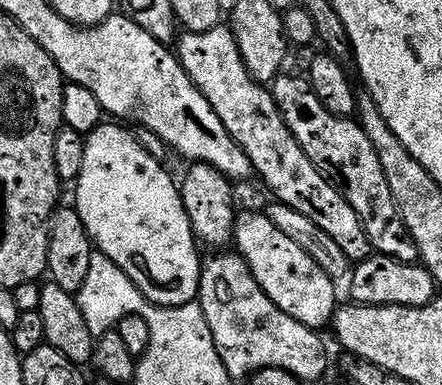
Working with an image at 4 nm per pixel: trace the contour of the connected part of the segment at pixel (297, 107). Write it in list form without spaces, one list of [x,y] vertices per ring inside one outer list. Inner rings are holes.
[[[277,77],[270,86],[272,98],[284,122],[298,140],[302,152],[306,152],[317,170],[340,191],[350,208],[354,208],[373,251],[400,262],[419,263],[420,253],[402,220],[400,209],[390,192],[390,184],[386,184],[386,172],[382,172],[382,160],[378,160],[378,152],[374,152],[370,136],[366,136],[359,121],[353,120],[352,128],[348,128],[346,124],[340,124],[340,119],[332,120],[332,114],[326,116],[323,104],[303,77],[284,77]]]

